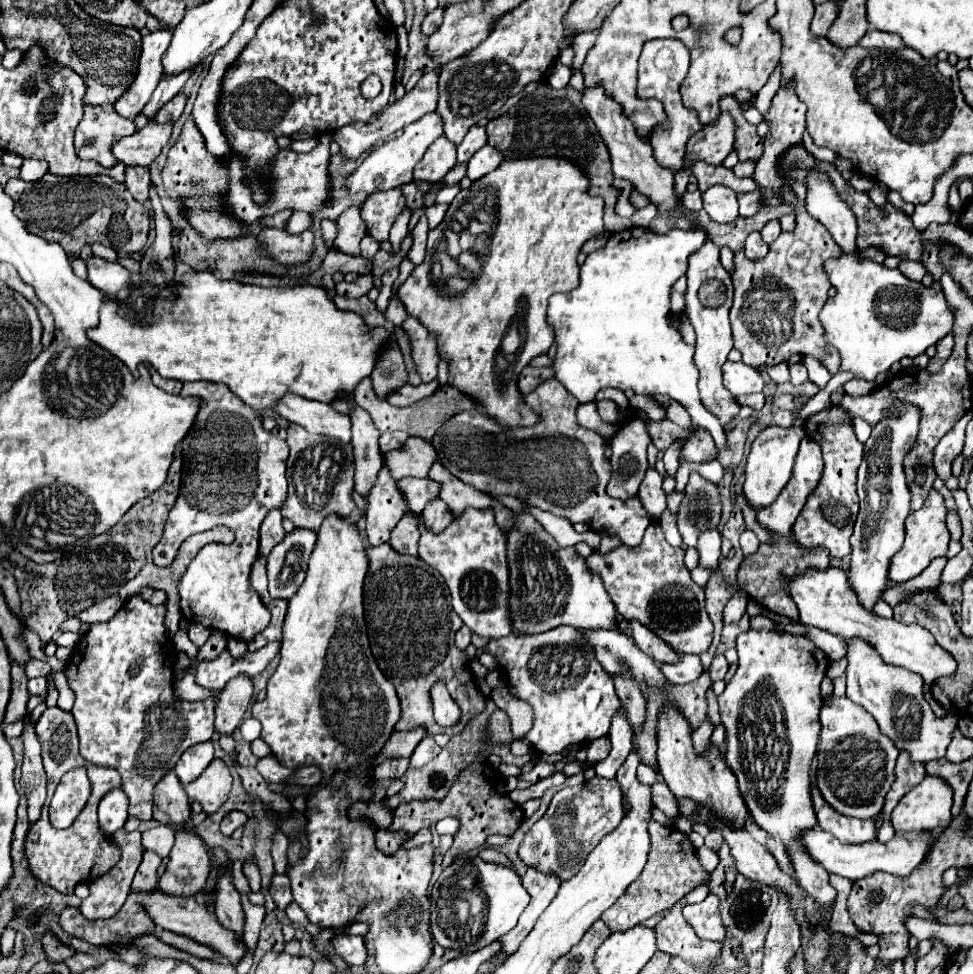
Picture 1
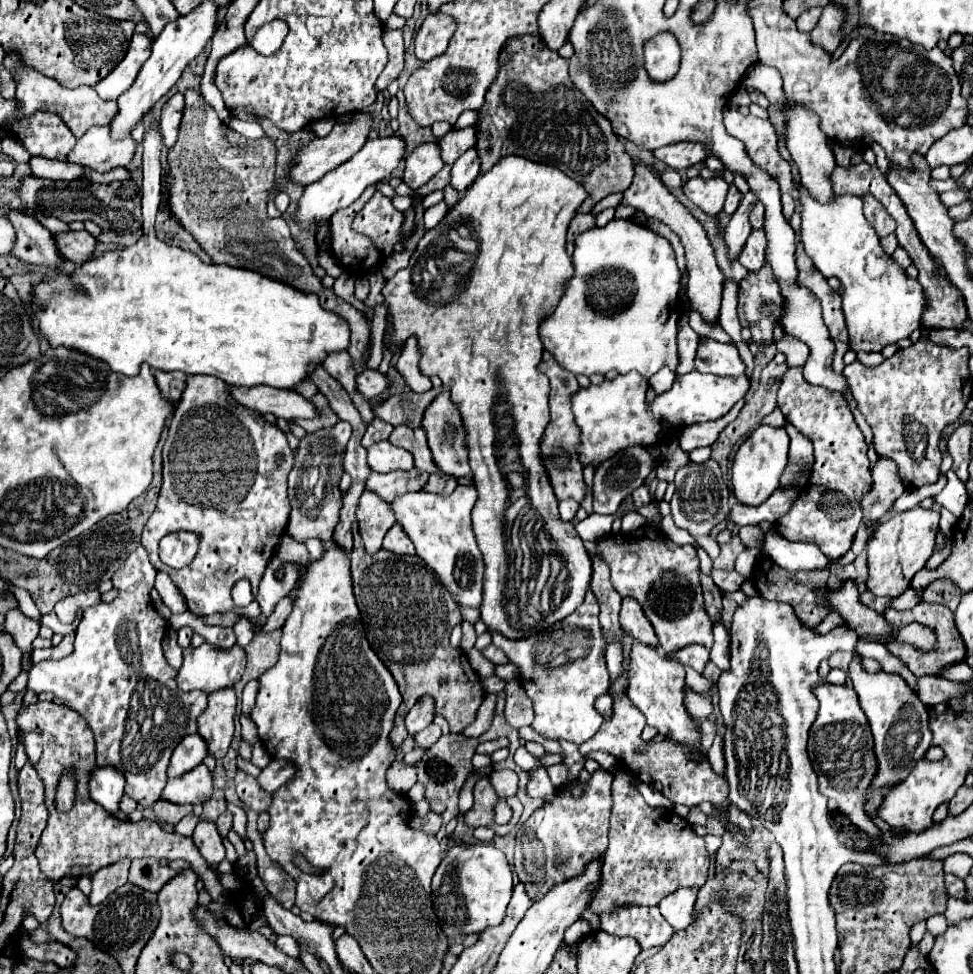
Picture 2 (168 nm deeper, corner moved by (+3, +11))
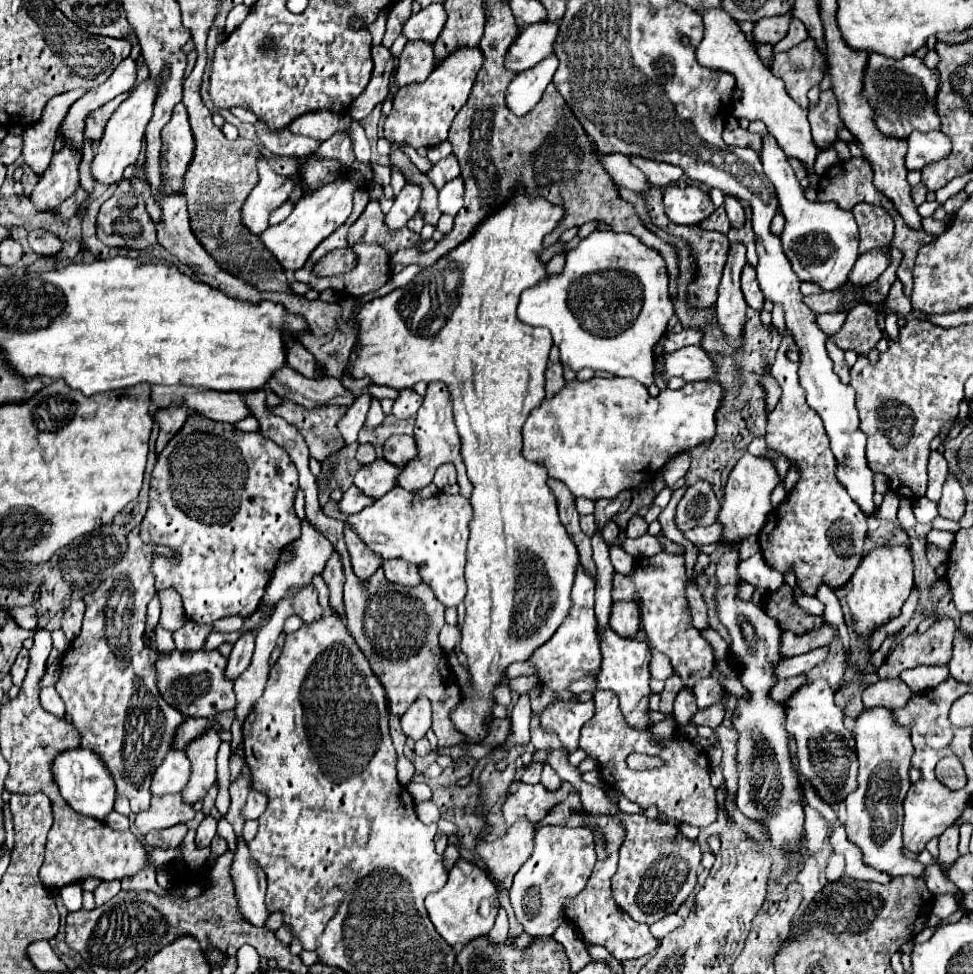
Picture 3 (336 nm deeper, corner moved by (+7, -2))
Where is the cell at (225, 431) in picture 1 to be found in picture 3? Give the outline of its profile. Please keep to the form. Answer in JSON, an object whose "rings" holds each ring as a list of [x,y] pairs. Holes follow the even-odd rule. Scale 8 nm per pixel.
{"rings":[[[189,412],[185,426],[157,456],[151,474],[149,510],[139,532],[147,546],[165,544],[181,554],[181,564],[175,566],[159,554],[153,554],[151,570],[155,588],[175,588],[183,598],[185,616],[197,624],[211,624],[227,616],[247,618],[255,614],[281,552],[299,538],[301,520],[293,510],[297,486],[297,468],[289,462],[281,446],[257,432],[241,432],[233,424],[213,422],[199,412]],[[277,468],[281,468],[281,476],[275,474]]]}

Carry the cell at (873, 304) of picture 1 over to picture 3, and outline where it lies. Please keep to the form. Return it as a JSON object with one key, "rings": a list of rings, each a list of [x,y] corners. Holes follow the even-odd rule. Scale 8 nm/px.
{"rings":[[[763,136],[763,152],[761,152],[761,162],[763,162],[763,170],[767,174],[767,178],[773,182],[775,190],[777,190],[777,198],[779,198],[779,210],[783,212],[787,224],[785,230],[781,234],[781,242],[783,242],[783,250],[793,266],[793,272],[799,276],[801,282],[815,282],[819,284],[823,290],[835,290],[841,284],[845,284],[849,280],[849,274],[859,258],[859,228],[855,222],[855,216],[849,210],[839,208],[835,202],[811,202],[805,198],[805,190],[799,186],[799,180],[789,164],[789,160],[785,158],[783,150],[777,146],[777,142],[773,142],[773,136]],[[827,240],[829,240],[829,248],[831,248],[831,262],[833,266],[827,264]]]}

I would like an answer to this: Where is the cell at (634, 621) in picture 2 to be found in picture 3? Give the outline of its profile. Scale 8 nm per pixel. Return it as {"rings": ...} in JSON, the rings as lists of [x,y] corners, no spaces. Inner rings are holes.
{"rings":[[[615,602],[611,614],[611,628],[621,638],[637,638],[639,626],[639,610],[635,602]]]}

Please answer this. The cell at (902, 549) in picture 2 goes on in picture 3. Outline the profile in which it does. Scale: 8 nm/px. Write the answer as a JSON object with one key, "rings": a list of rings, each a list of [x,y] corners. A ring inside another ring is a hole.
{"rings":[[[899,544],[899,546],[877,546],[875,550],[871,550],[855,570],[847,594],[847,604],[855,630],[861,636],[867,636],[873,626],[885,624],[891,618],[899,616],[905,598],[913,588],[913,582],[915,582],[915,566],[911,548]]]}

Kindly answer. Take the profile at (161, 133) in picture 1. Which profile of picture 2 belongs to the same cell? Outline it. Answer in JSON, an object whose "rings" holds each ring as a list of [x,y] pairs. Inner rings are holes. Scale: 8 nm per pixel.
{"rings":[[[93,127],[81,139],[77,139],[67,163],[77,163],[81,167],[107,173],[115,167],[129,165],[135,147],[137,145],[131,135],[123,141],[113,141],[109,127]]]}

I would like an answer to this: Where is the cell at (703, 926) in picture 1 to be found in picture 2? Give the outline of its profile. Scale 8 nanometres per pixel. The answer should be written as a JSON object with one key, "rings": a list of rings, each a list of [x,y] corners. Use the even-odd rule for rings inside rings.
{"rings":[[[697,887],[677,889],[659,903],[661,915],[669,921],[669,925],[673,925],[673,929],[685,929],[687,925],[691,925],[697,891]]]}

